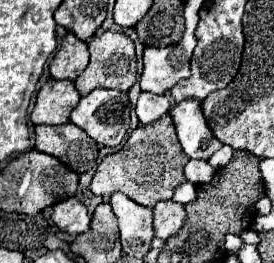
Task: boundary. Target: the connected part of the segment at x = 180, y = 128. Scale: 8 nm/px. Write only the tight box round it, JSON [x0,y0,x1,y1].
[170,100,222,160]

